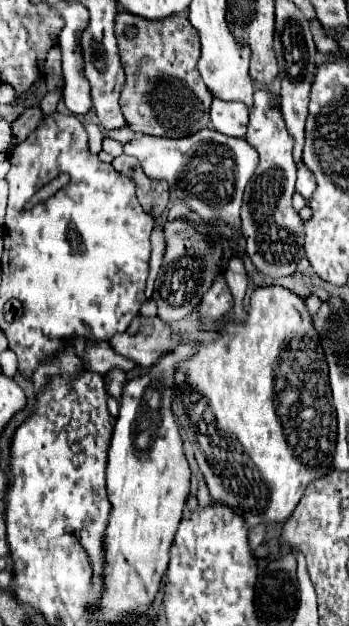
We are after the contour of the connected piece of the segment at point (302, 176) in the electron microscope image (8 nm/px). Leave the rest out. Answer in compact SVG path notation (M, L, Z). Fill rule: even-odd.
M303 165L303 169L297 171L297 191L303 195L305 205L311 203L311 197L315 193L315 187L317 187L317 181L315 181L313 173Z

